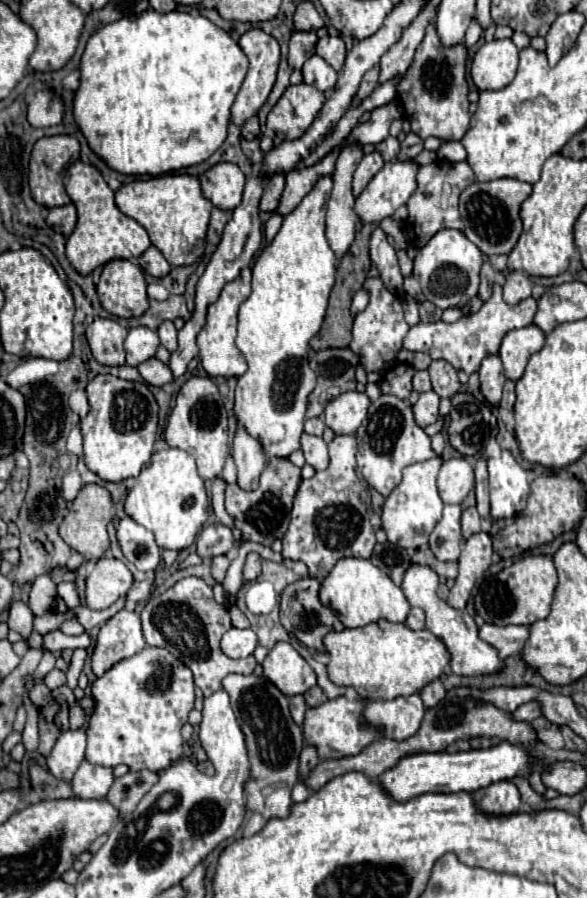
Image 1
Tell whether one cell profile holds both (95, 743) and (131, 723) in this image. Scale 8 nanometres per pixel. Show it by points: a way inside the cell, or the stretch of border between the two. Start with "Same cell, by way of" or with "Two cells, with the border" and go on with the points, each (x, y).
Same cell, by way of (109, 731)

